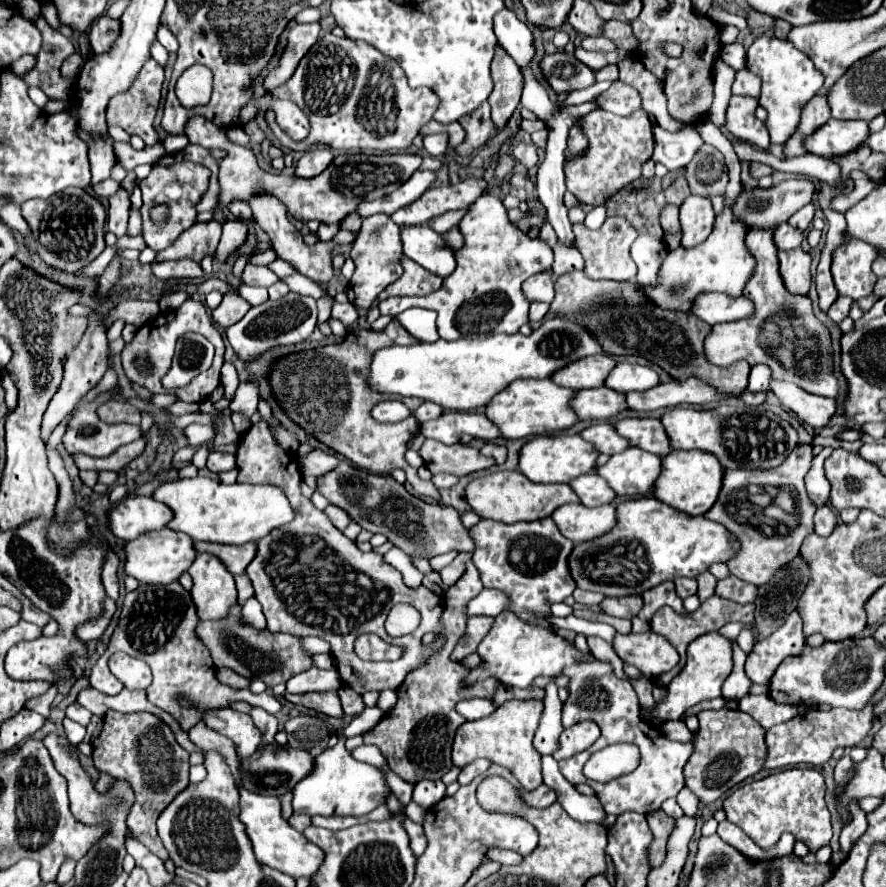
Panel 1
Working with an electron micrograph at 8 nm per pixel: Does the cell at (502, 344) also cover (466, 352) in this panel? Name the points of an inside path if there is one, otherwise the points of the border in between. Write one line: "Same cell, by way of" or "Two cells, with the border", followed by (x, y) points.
Same cell, by way of (485, 349)

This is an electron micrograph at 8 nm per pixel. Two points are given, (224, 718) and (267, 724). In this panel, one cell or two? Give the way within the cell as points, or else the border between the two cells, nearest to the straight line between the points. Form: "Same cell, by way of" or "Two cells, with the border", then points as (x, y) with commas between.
Two cells, with the border (250, 714), (250, 717), (252, 718), (254, 725), (260, 730), (261, 736), (263, 737), (263, 742), (260, 743), (260, 746), (257, 749)

